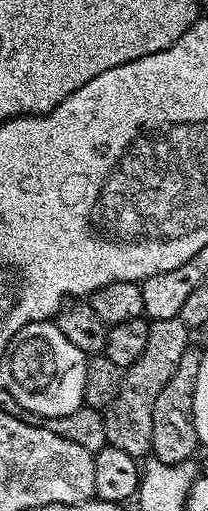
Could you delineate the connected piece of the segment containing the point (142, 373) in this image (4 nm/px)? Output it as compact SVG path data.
M179 317L150 321L148 344L136 363L129 365L123 372L120 391L116 399L105 410L106 443L112 447L120 447L120 451L128 451L128 455L139 459L145 458L152 450L152 406L156 403L156 395L164 391L168 379L172 379L172 371L176 371L181 356L191 348L192 330Z

